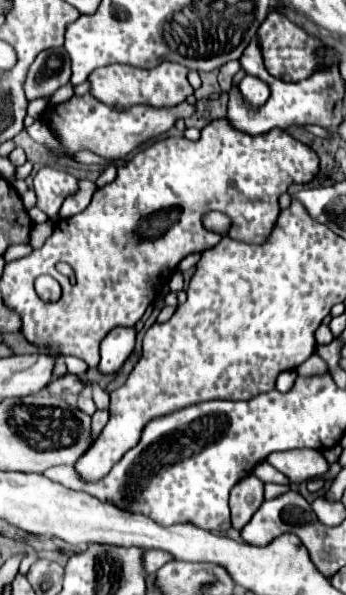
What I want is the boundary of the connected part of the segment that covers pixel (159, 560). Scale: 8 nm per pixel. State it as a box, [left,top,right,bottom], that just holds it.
[145,549,175,575]

